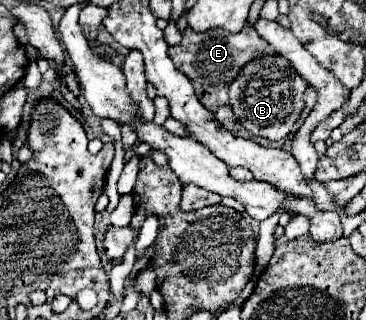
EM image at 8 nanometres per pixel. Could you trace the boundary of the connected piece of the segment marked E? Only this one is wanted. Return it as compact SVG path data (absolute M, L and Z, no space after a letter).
M245 25L241 33L229 33L223 29L209 29L209 31L197 33L187 27L181 43L175 47L169 47L169 57L175 63L175 67L191 79L199 101L213 113L213 117L229 131L235 131L237 121L229 105L227 89L233 83L233 79L239 75L241 67L253 57L265 53L265 47L267 47L267 41L263 41L257 35L257 31L249 25Z

